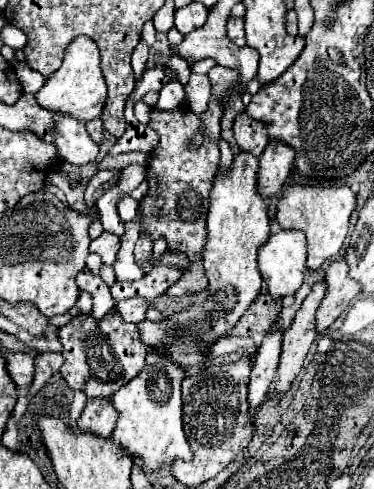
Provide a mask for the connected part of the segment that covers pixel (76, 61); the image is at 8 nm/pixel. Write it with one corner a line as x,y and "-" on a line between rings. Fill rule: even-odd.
76,36
68,44
62,66
46,80
46,84
36,94
36,100
42,108
70,114
70,116
78,118
80,122
98,118
102,114
106,98
108,98
108,90
106,90
106,82
104,82
104,76
100,70
98,46
88,36

